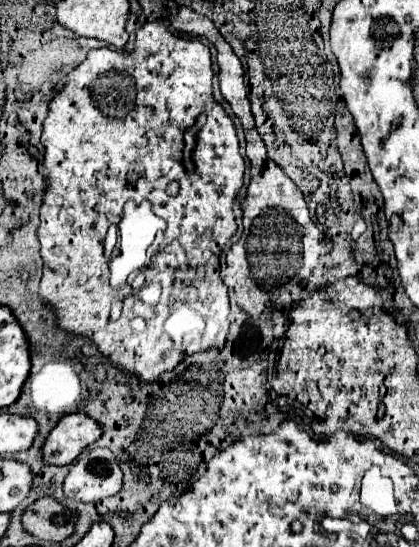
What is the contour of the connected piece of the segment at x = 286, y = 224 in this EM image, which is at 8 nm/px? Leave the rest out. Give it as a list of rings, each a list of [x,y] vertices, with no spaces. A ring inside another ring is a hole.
[[[206,17],[206,39],[214,43],[218,49],[220,91],[244,127],[248,141],[246,155],[250,159],[250,175],[252,175],[244,199],[244,231],[240,233],[240,239],[236,239],[230,245],[230,251],[226,255],[224,283],[228,287],[230,299],[250,317],[256,319],[262,313],[272,311],[288,315],[292,305],[304,299],[300,297],[300,287],[310,277],[312,269],[318,265],[318,259],[322,255],[318,229],[308,215],[302,191],[292,183],[290,177],[282,173],[282,169],[274,161],[268,161],[264,141],[254,129],[254,117],[242,81],[244,71],[240,59],[236,57],[232,47],[224,41],[224,37],[218,33],[218,29],[208,17]],[[280,259],[288,259],[288,265],[284,263],[284,279],[280,273],[282,271]]]

